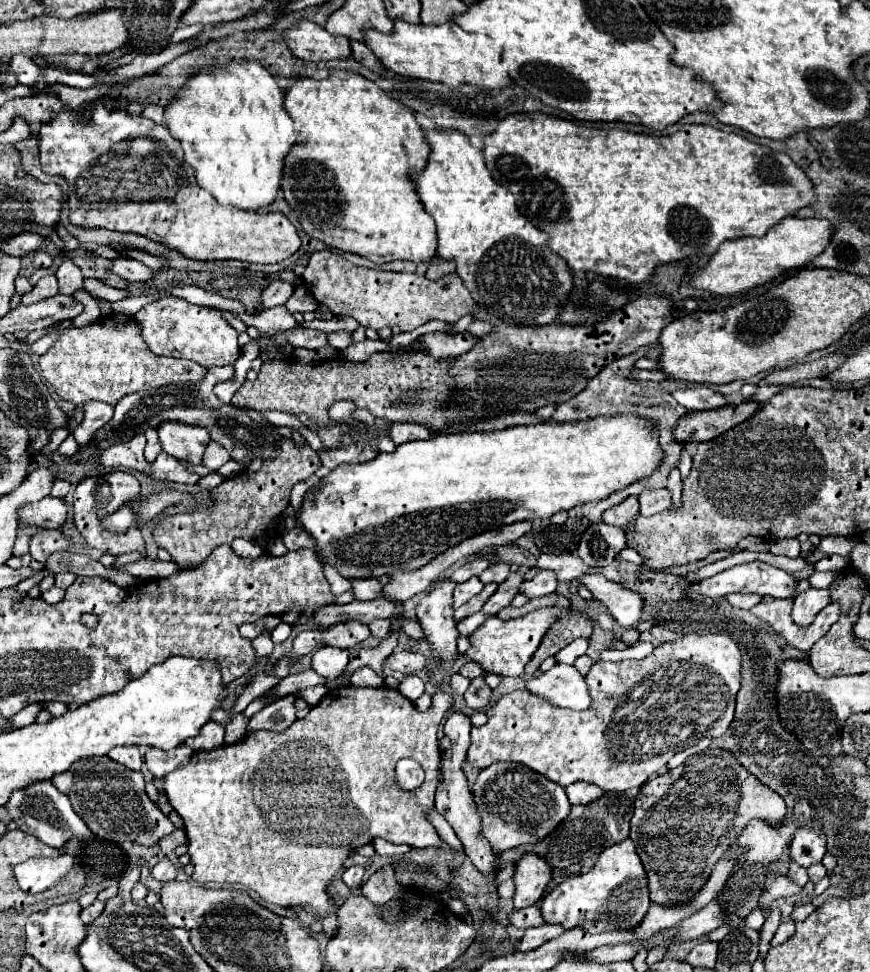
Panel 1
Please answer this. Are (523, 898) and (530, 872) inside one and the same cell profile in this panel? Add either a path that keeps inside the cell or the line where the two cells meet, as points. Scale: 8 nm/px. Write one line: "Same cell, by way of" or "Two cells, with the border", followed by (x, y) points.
Same cell, by way of (529, 885)

